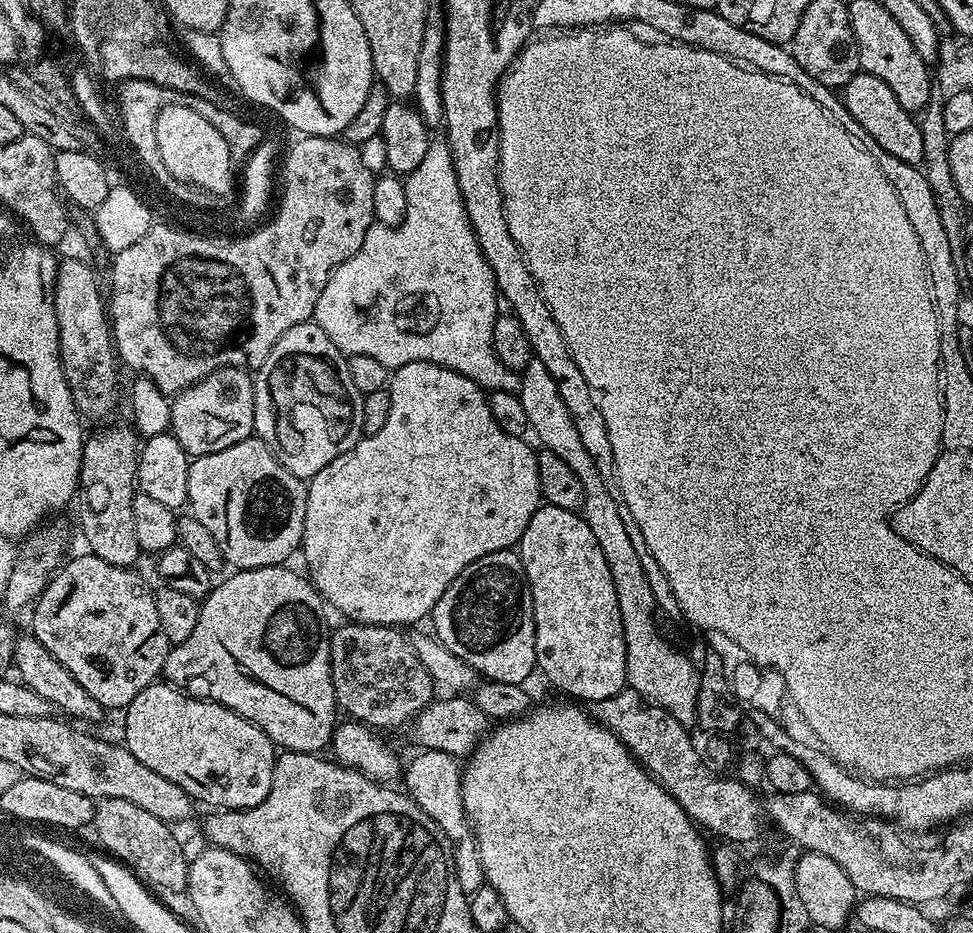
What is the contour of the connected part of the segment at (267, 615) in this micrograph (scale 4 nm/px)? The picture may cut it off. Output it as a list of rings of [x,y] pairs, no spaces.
[[[275,564],[265,568],[245,568],[233,571],[231,573],[233,576],[226,577],[221,584],[219,581],[213,587],[212,593],[202,601],[198,622],[195,624],[193,632],[190,633],[190,638],[186,638],[186,642],[173,644],[169,647],[162,676],[165,681],[176,686],[184,686],[187,680],[196,680],[200,676],[201,682],[208,684],[207,699],[213,700],[215,704],[221,704],[230,710],[234,710],[239,716],[246,718],[254,726],[261,728],[272,739],[277,749],[320,754],[331,745],[332,734],[338,723],[338,717],[336,717],[338,705],[336,691],[332,685],[332,663],[330,662],[330,627],[328,628],[327,622],[324,621],[325,601],[317,592],[315,584],[307,575],[301,574],[299,576],[294,569],[288,567],[292,566]]]

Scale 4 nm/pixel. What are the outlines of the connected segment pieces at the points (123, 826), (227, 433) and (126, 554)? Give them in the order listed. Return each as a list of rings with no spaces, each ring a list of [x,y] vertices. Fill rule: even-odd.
[[[110,798],[96,804],[91,827],[96,828],[100,839],[99,847],[107,855],[117,859],[121,864],[132,869],[134,875],[149,889],[161,888],[164,892],[183,893],[188,886],[189,857],[184,857],[184,848],[180,840],[171,832],[163,820],[154,818],[142,806],[134,806],[126,798]]]
[[[219,368],[206,374],[196,384],[175,393],[172,405],[172,422],[170,431],[189,457],[195,458],[226,450],[238,442],[249,439],[254,432],[254,380],[243,368]]]
[[[126,422],[126,424],[108,424],[108,425],[107,424],[108,423],[105,423],[103,426],[100,426],[100,427],[105,426],[105,428],[98,429],[97,432],[93,434],[93,436],[91,433],[91,435],[89,435],[84,442],[84,449],[82,450],[82,462],[80,463],[80,482],[78,485],[78,504],[80,500],[80,532],[82,535],[84,535],[85,542],[88,543],[87,551],[91,553],[91,555],[97,556],[98,558],[102,558],[102,562],[110,562],[110,566],[122,566],[123,568],[130,568],[137,563],[135,560],[138,558],[141,559],[142,556],[140,547],[138,546],[138,534],[136,531],[134,531],[134,506],[132,505],[132,503],[134,502],[134,498],[138,494],[138,485],[136,483],[136,460],[140,456],[141,441],[138,439],[138,433],[131,423]]]

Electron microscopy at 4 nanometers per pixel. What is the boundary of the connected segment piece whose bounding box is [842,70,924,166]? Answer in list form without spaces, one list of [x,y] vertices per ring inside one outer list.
[[[858,71],[850,82],[846,82],[842,89],[842,99],[846,110],[850,110],[850,118],[886,150],[886,154],[894,154],[894,158],[902,158],[907,164],[923,165],[924,160],[924,132],[916,125],[917,117],[911,112],[902,110],[898,98],[890,91],[890,86],[882,82],[882,78],[874,78],[874,74]]]

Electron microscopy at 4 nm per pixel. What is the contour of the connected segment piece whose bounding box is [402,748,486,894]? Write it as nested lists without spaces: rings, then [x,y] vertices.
[[[425,748],[417,753],[409,764],[407,761],[403,769],[403,791],[423,812],[430,814],[434,822],[438,822],[438,830],[442,830],[442,834],[446,834],[446,838],[452,841],[452,857],[458,886],[466,894],[476,892],[479,888],[485,887],[486,881],[480,861],[480,847],[476,845],[476,835],[472,833],[472,825],[468,823],[468,815],[462,802],[461,761],[442,750],[433,748]]]

